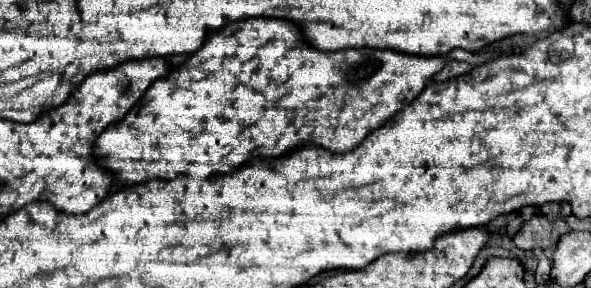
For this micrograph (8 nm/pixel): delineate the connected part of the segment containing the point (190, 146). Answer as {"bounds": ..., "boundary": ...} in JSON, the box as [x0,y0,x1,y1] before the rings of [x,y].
{"bounds":[94,18,493,184],"boundary":[[[248,18],[248,20],[240,20],[234,24],[224,26],[222,30],[216,30],[214,34],[210,34],[204,42],[204,46],[200,50],[196,50],[182,66],[170,70],[164,78],[156,80],[150,90],[146,90],[146,94],[138,100],[138,104],[134,106],[134,110],[130,110],[130,114],[126,114],[126,118],[114,126],[108,126],[100,138],[94,142],[94,158],[98,158],[100,166],[104,170],[108,170],[112,174],[112,178],[120,184],[144,184],[150,180],[172,180],[180,174],[192,174],[198,178],[210,178],[210,176],[218,176],[218,174],[230,174],[230,172],[238,170],[242,166],[242,162],[248,162],[252,156],[262,156],[262,158],[280,158],[300,146],[308,146],[308,144],[316,144],[320,148],[326,148],[332,154],[344,154],[354,150],[372,130],[376,130],[378,126],[382,126],[388,118],[392,118],[394,112],[402,110],[402,106],[408,106],[426,86],[426,82],[446,64],[446,60],[460,60],[478,66],[492,59],[493,53],[471,53],[465,50],[452,50],[446,56],[412,56],[412,54],[402,54],[402,52],[394,52],[394,50],[374,50],[374,48],[360,48],[360,50],[338,50],[338,52],[320,52],[314,50],[312,46],[308,46],[304,42],[304,38],[298,32],[298,26],[292,26],[292,22],[286,20],[274,20],[274,18]]]}

